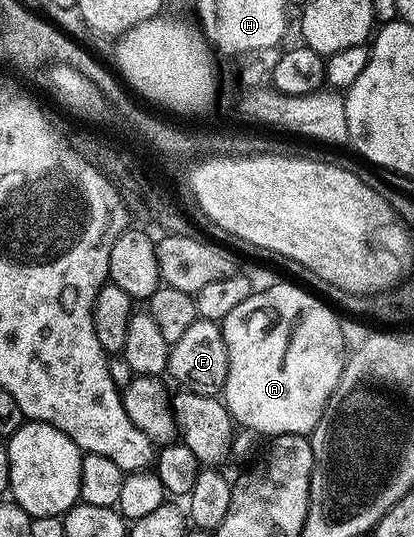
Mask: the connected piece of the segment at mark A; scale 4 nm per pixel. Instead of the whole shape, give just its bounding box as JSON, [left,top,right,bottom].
[222,281,346,437]

